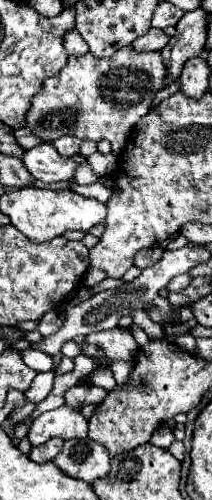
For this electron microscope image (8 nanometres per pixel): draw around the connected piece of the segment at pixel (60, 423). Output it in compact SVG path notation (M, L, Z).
M63 405L49 413L37 417L27 433L27 439L33 447L49 441L51 437L63 439L83 439L87 437L87 419L81 417L79 411Z

